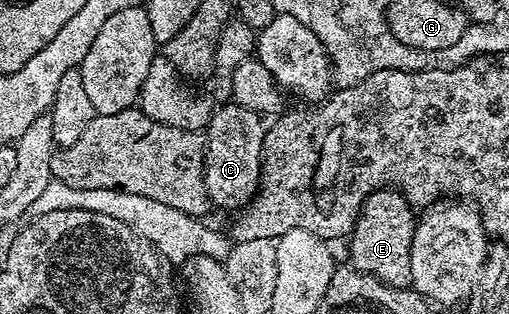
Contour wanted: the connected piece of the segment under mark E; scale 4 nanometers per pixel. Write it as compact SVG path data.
M381 188L366 200L360 221L349 237L350 260L355 269L367 272L393 288L407 287L415 279L413 274L413 246L416 229L415 209L401 191Z

